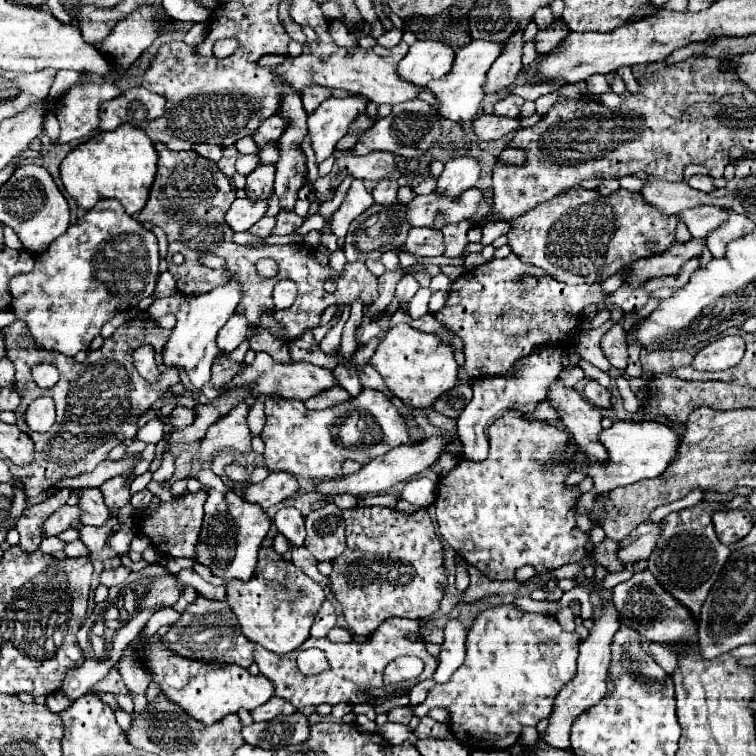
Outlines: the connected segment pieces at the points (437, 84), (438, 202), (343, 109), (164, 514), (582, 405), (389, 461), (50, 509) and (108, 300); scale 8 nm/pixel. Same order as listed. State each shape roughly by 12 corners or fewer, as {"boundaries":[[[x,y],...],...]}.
{"boundaries":[[[498,41],[456,49],[454,69],[428,89],[440,117],[478,115]],[[466,189],[460,197],[436,191],[408,205],[412,227],[472,219],[484,203],[484,191]],[[362,95],[326,99],[310,117],[316,163],[334,153]],[[208,489],[160,503],[140,531],[160,553],[194,557]],[[556,381],[548,401],[576,445],[606,463],[600,409]],[[442,437],[402,445],[352,475],[322,481],[324,499],[382,493],[422,473]],[[66,489],[24,509],[16,523],[20,549],[38,551],[44,521],[68,501]],[[118,201],[10,279],[38,345],[74,357],[152,295],[158,241]]]}

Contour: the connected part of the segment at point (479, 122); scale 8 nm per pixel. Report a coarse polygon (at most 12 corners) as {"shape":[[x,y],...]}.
{"shape":[[480,115],[474,133],[482,141],[520,129],[520,117]]}

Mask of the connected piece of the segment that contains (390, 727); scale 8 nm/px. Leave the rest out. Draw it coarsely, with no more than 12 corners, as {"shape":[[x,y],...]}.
{"shape":[[387,722],[379,731],[391,745],[410,741],[418,738],[412,728]]}

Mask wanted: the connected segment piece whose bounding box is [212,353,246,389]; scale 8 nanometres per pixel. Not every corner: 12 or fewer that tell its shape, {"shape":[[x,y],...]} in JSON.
{"shape":[[226,353],[212,365],[212,385],[224,387],[246,363],[236,363]]}

